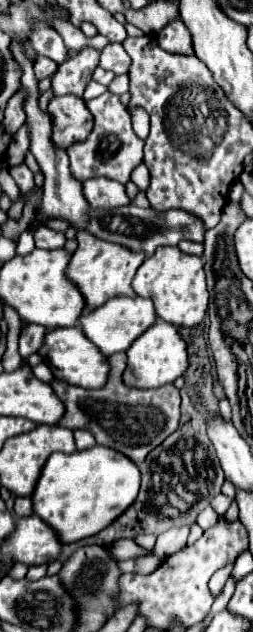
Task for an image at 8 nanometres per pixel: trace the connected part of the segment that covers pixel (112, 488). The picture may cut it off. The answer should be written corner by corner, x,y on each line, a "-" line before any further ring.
92,446
74,454
52,454
36,484
34,514
50,524
62,544
90,538
110,526
136,500
140,490
138,466
118,450

